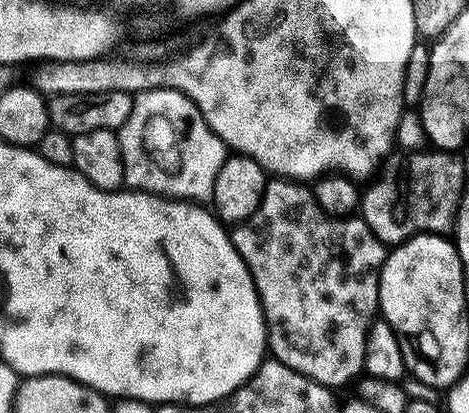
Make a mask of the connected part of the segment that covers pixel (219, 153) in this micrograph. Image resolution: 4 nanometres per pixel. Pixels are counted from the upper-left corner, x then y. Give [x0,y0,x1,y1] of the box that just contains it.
[118,88,226,202]

